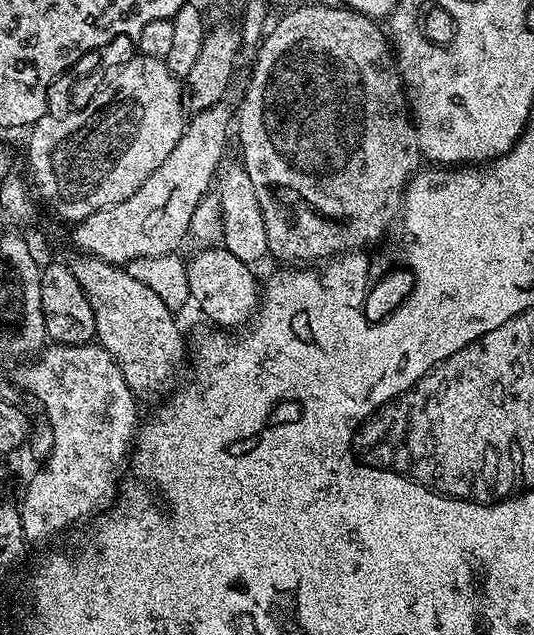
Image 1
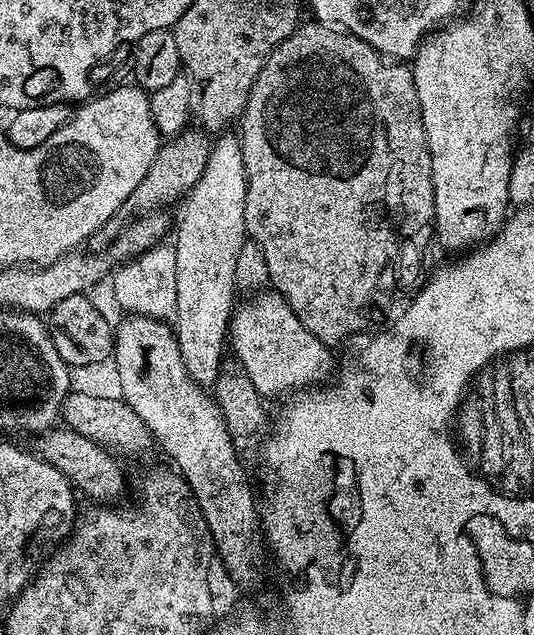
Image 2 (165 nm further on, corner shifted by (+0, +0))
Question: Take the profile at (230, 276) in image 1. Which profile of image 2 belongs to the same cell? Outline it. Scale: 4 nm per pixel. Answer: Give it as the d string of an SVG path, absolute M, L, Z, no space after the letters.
M260 290L251 298L253 300L249 304L240 304L231 313L227 339L230 341L230 350L238 358L239 367L243 368L250 382L254 382L254 390L258 390L262 398L269 398L268 396L280 396L283 392L295 394L305 388L323 385L333 375L334 364L328 359L328 351L319 338L298 320L298 315L287 304L284 295L275 290Z

